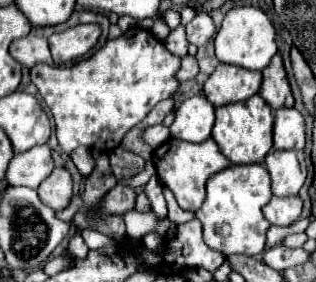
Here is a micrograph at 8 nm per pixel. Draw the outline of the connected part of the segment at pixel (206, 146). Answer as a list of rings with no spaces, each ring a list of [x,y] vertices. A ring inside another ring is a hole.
[[[170,138],[168,142],[164,142],[162,146],[158,146],[154,150],[152,160],[154,160],[156,174],[158,174],[160,182],[174,192],[176,202],[180,204],[180,208],[190,210],[190,212],[196,212],[198,206],[204,202],[204,196],[206,196],[204,184],[206,184],[206,180],[214,172],[220,172],[220,170],[230,166],[230,160],[218,150],[218,144],[212,138],[208,138],[200,144],[188,144],[188,142]]]

